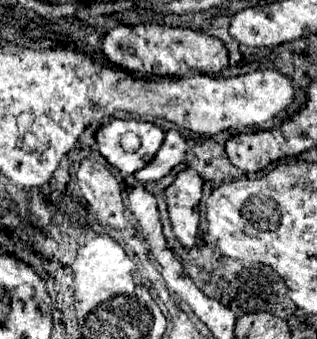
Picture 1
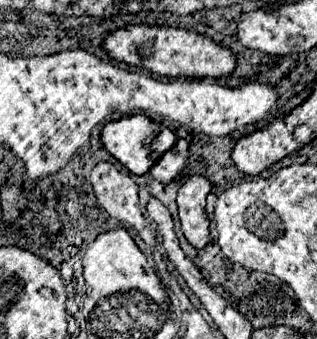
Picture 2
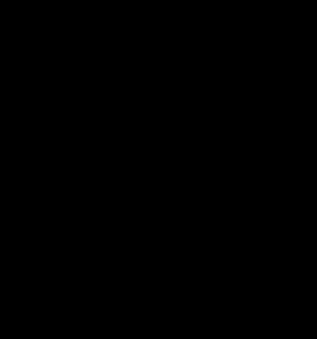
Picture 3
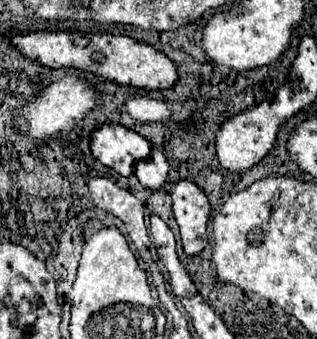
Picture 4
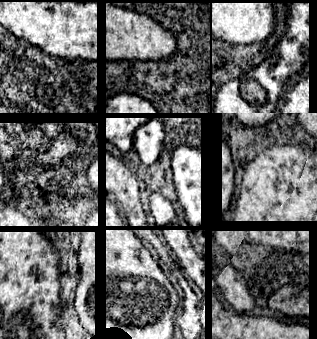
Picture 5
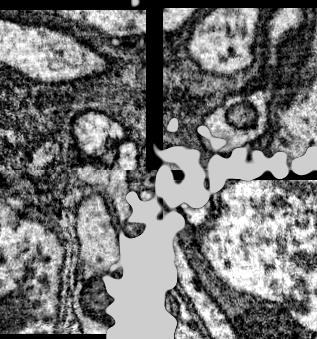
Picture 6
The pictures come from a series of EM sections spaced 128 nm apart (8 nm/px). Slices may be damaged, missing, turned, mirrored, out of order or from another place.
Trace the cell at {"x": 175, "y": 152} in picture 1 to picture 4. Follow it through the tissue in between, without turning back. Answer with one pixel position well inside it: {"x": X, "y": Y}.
{"x": 152, "y": 172}

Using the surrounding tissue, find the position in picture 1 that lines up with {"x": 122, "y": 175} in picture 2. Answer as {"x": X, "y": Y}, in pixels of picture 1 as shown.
{"x": 103, "y": 175}

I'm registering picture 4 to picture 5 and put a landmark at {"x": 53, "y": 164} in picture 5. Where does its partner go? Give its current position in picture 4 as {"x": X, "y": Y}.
{"x": 45, "y": 180}

